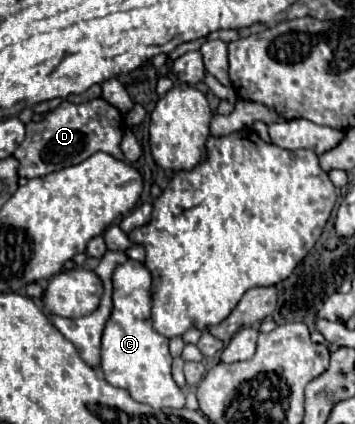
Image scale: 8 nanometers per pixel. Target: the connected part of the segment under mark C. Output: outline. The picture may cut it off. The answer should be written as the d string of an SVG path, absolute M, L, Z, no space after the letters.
M127 260L113 272L113 312L103 330L101 370L109 384L125 388L137 402L153 408L185 408L185 390L171 376L169 340L151 326L151 274L137 260Z

